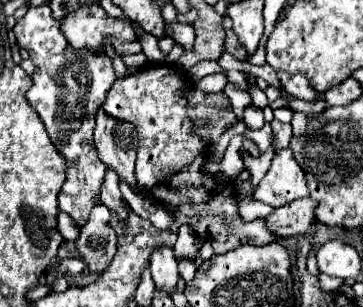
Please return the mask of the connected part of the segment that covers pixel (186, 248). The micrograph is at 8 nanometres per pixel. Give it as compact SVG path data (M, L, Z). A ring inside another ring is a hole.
M184 223L180 225L178 241L174 243L174 253L176 253L176 257L188 257L188 259L194 259L196 247L194 247L192 227L188 227L188 225L184 225Z

